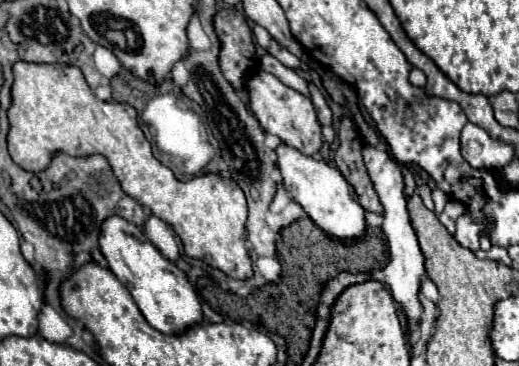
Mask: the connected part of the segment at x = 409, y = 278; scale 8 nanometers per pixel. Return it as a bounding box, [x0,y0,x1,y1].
[361,145,425,331]

